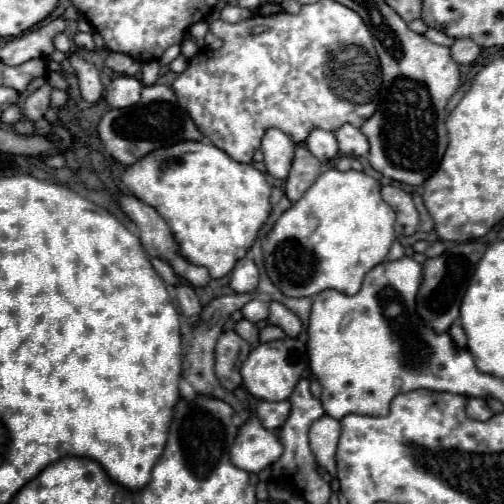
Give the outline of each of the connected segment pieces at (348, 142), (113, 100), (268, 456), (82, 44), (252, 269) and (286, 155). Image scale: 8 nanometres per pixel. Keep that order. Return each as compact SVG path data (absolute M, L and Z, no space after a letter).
M344 124L340 126L336 132L336 140L338 140L338 148L342 154L346 156L354 156L354 158L362 158L368 154L368 140L366 136L352 124Z
M118 76L106 86L106 102L112 108L130 108L138 104L142 82L134 76Z
M252 416L238 434L238 440L232 446L232 462L246 470L246 472L260 472L268 466L272 466L280 456L282 456L284 448L280 438L262 428L262 424L258 422L256 416Z
M78 32L74 36L74 44L78 48L84 48L84 50L90 50L90 52L96 52L96 46L94 46L94 40L92 40L92 34L84 34L84 32Z
M242 258L230 274L230 288L234 292L252 292L258 286L258 278L260 274L256 264L250 258Z
M270 128L264 138L262 138L262 154L264 154L264 164L270 176L284 180L290 172L290 164L294 158L294 148L296 144L278 128Z

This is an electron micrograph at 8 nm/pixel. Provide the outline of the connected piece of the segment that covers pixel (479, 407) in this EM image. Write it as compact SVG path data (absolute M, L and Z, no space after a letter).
M470 398L466 404L466 414L472 420L488 420L492 416L492 410L484 398Z

